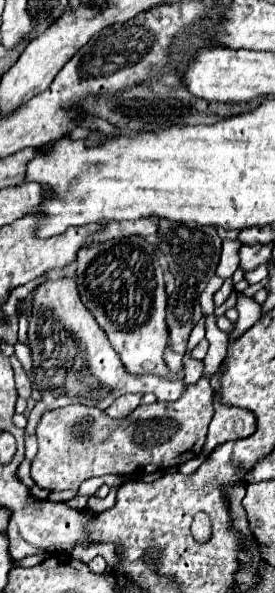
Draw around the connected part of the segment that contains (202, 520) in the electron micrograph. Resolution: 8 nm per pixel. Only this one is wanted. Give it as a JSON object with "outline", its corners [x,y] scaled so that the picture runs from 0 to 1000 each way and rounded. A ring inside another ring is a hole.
{"outline":[[[720,863],[698,880],[698,904],[713,914],[756,914],[771,904],[771,880],[742,863]]]}

